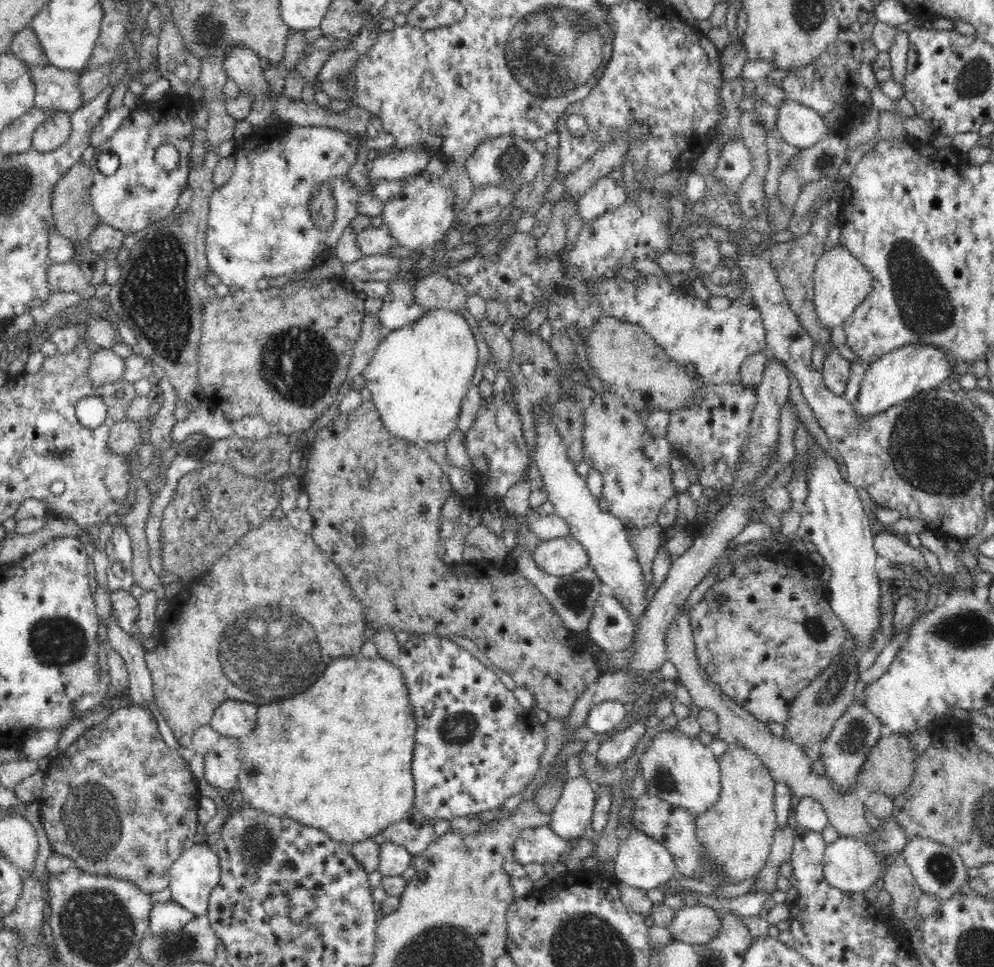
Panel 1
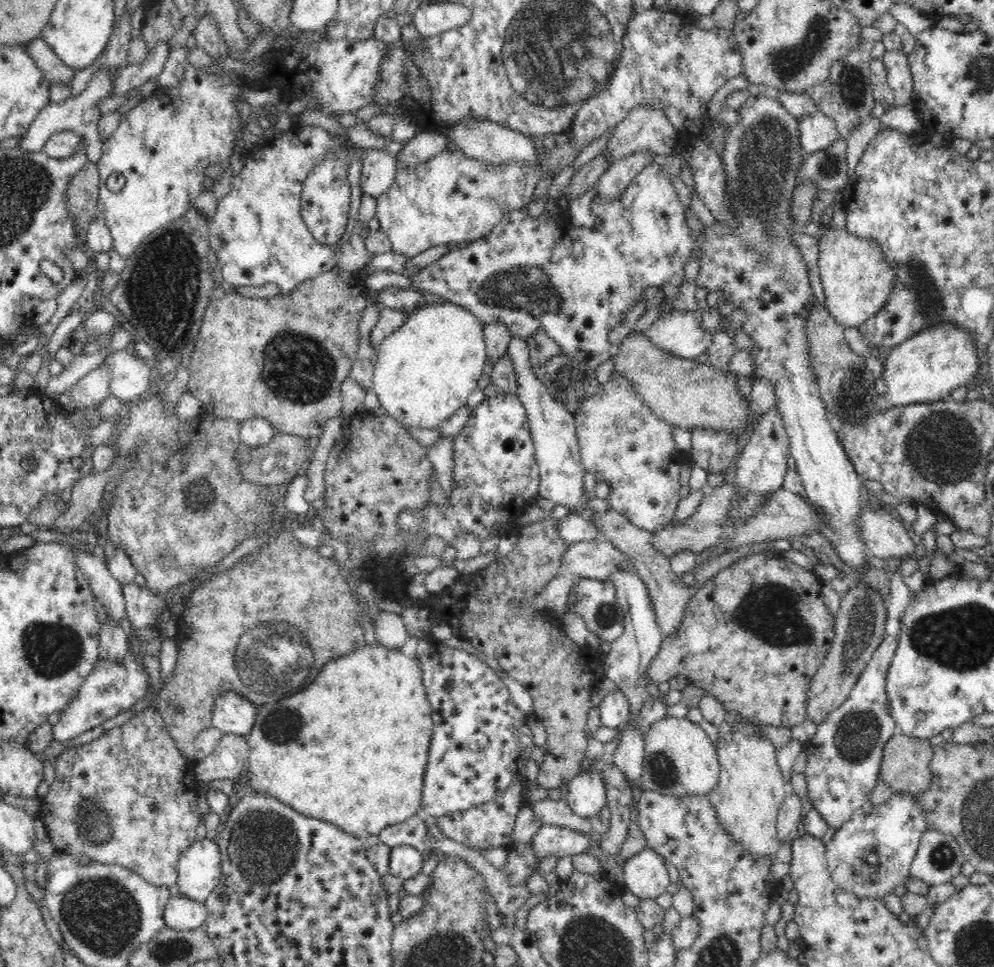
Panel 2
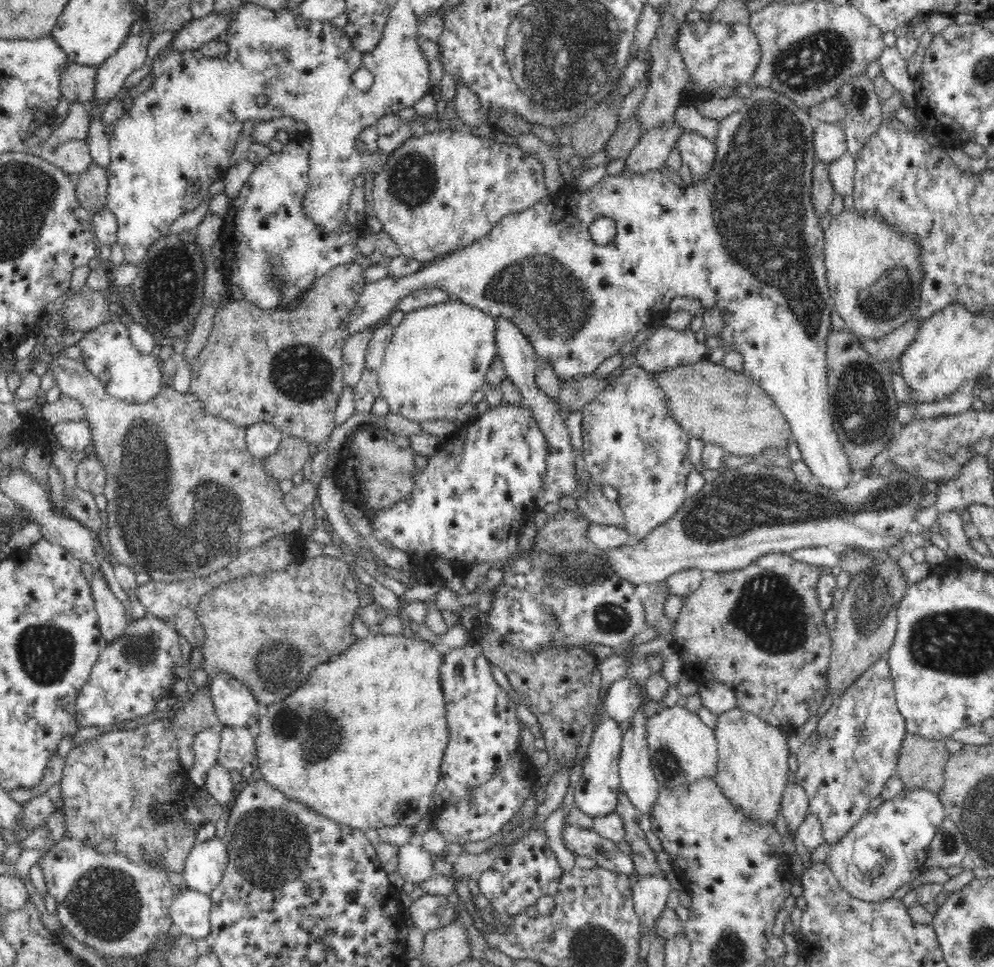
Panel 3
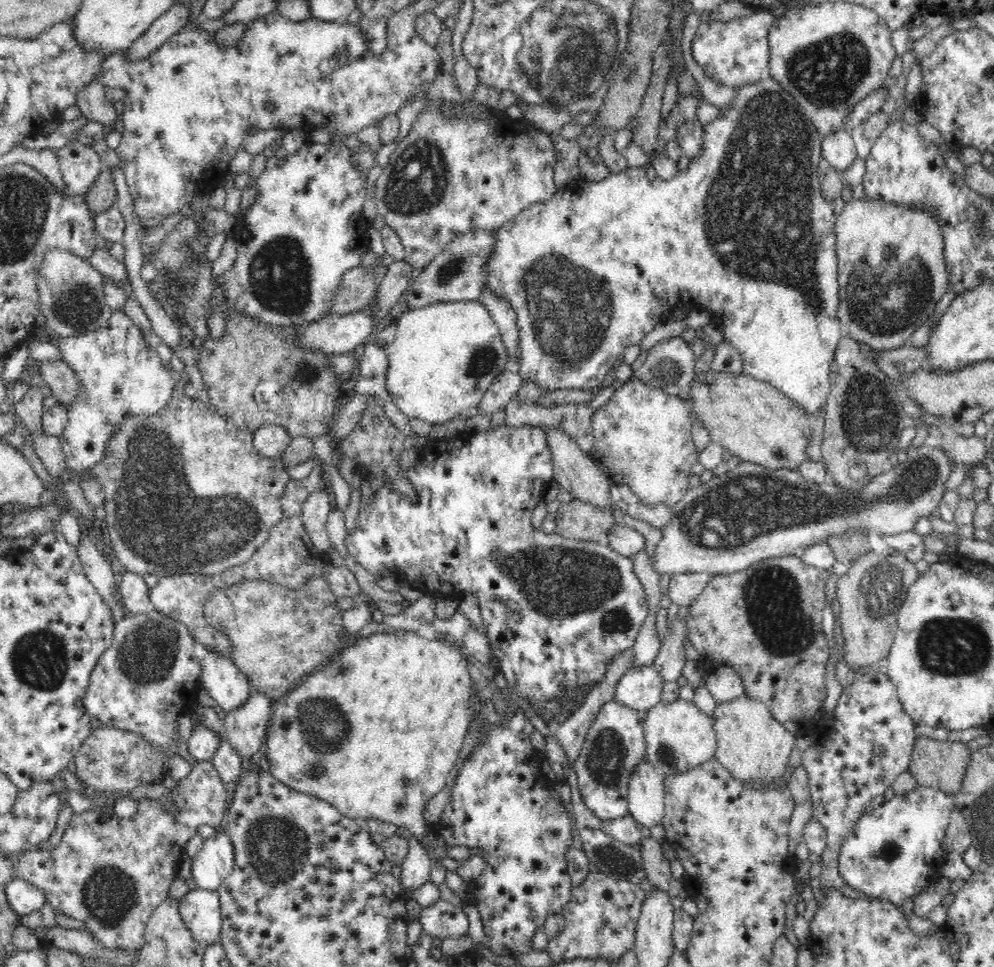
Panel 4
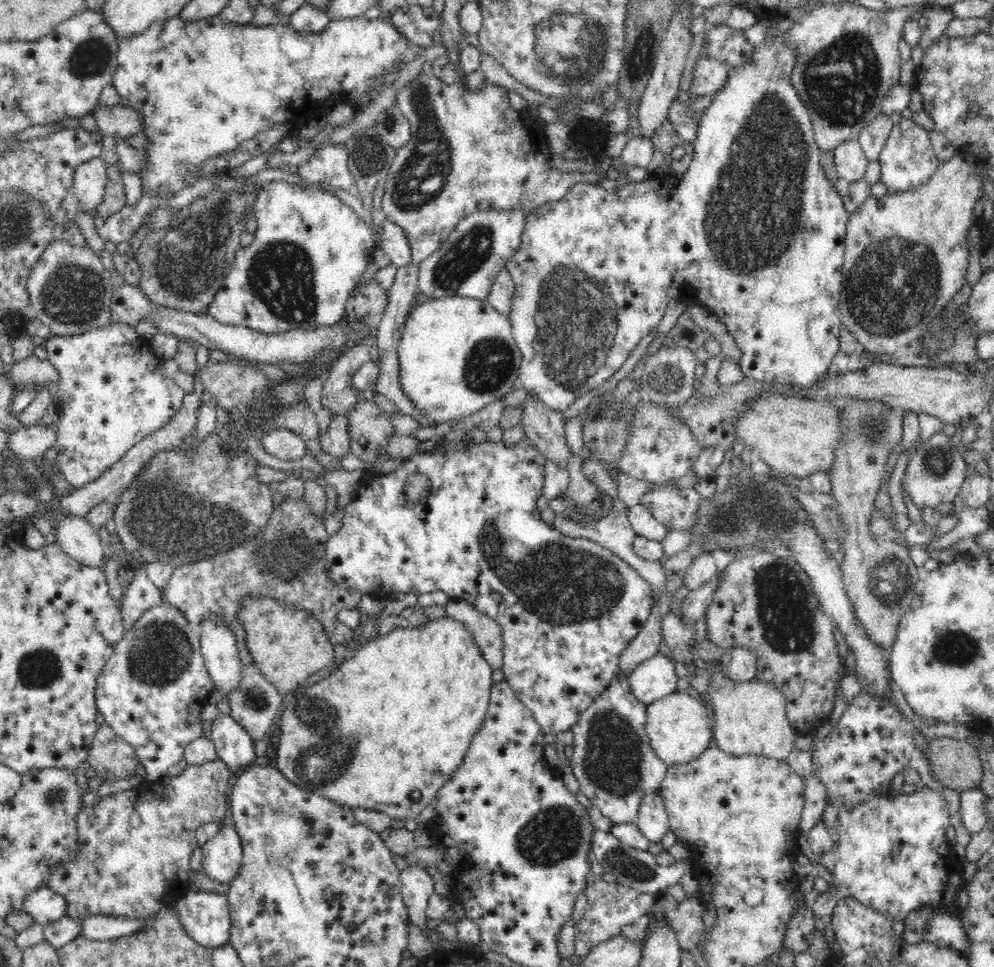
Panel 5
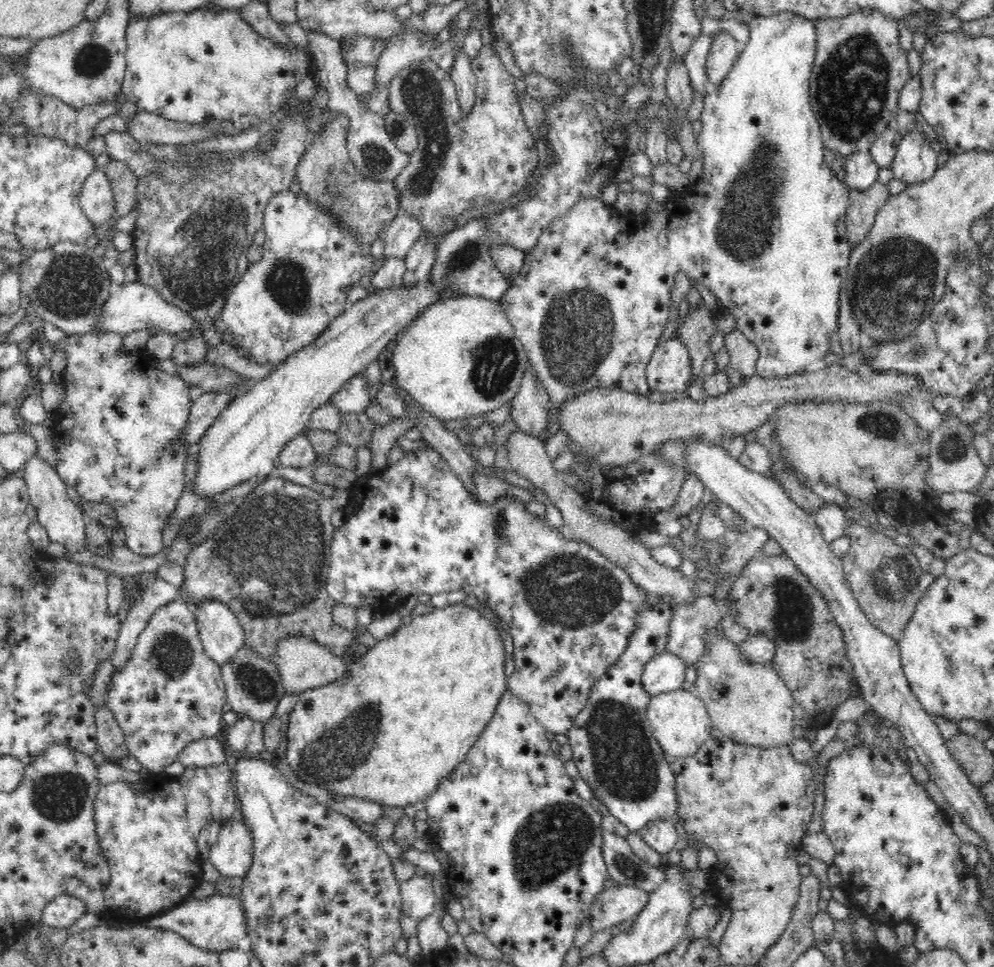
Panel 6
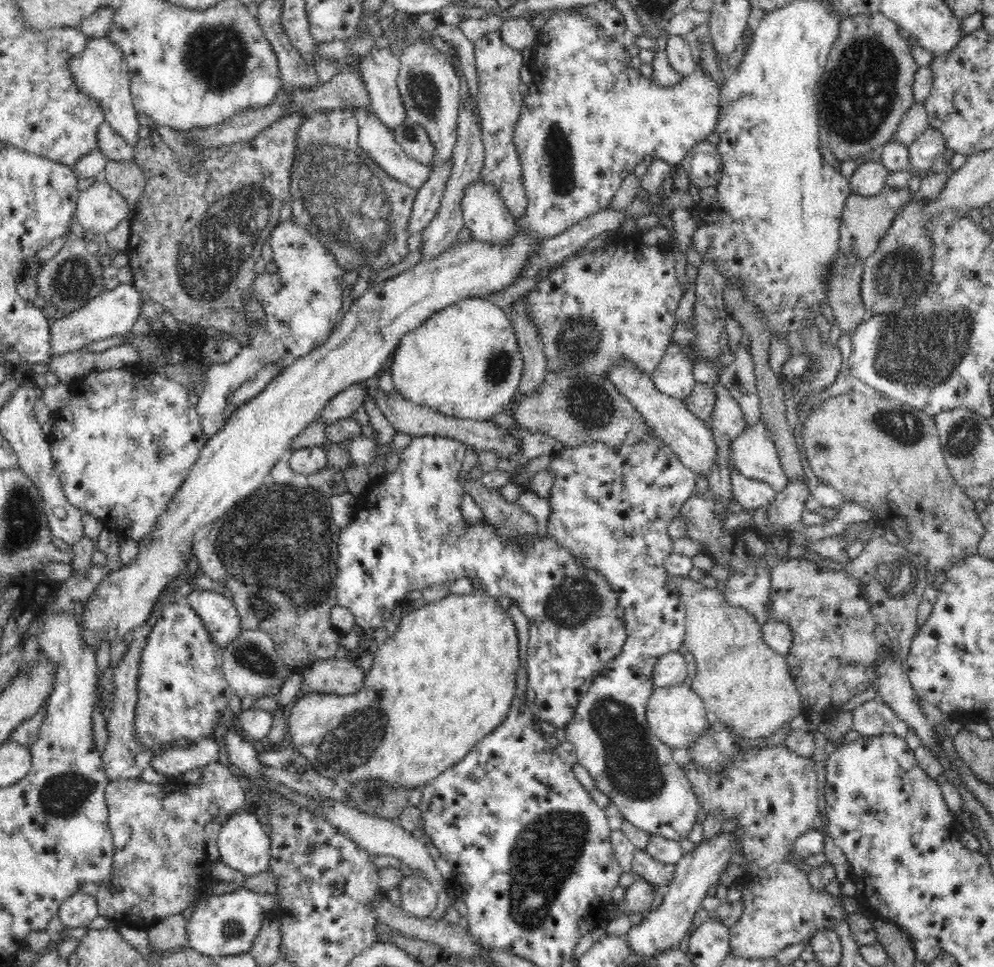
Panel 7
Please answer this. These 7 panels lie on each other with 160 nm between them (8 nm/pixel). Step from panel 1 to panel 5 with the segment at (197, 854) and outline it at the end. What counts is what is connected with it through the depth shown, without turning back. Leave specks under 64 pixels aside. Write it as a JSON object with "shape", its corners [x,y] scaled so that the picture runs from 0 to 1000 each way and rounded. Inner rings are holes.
{"shape":[[[236,853],[223,854],[204,875],[205,904],[217,912],[231,913],[237,908],[244,886],[243,872]]]}

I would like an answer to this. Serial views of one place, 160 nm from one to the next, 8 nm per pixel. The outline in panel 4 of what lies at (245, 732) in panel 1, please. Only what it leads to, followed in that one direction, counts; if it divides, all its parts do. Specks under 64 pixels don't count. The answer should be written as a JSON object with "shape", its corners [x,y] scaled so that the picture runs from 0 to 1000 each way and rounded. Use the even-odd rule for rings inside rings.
{"shape":[[[218,672],[202,674],[204,696],[203,714],[209,716],[225,738],[242,732],[253,720],[254,711],[247,697]]]}

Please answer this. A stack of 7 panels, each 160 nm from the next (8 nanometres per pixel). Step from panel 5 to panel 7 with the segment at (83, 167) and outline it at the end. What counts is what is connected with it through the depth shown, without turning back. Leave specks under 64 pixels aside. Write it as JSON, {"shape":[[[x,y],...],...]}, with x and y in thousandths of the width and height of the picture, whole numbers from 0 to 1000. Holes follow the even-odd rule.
{"shape":[[[103,184],[79,199],[76,225],[85,237],[104,246],[123,228],[131,225],[131,212]]]}

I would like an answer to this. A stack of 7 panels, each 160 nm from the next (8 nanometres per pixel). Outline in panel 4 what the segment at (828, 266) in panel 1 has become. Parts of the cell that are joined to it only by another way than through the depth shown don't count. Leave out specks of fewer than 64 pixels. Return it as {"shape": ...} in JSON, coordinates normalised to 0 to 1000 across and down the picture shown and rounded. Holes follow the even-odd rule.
{"shape":[[[857,207],[841,228],[843,264],[844,320],[842,328],[853,337],[855,350],[880,363],[913,358],[918,345],[930,337],[953,303],[954,280],[950,272],[950,241],[936,218],[924,214],[905,214],[897,209]]]}

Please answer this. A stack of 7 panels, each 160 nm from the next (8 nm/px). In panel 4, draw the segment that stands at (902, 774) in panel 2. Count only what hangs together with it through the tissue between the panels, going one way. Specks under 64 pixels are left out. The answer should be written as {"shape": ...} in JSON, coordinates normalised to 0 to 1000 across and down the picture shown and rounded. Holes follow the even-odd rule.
{"shape":[[[924,762],[916,780],[914,798],[926,813],[964,820],[977,776],[966,765],[942,766]]]}

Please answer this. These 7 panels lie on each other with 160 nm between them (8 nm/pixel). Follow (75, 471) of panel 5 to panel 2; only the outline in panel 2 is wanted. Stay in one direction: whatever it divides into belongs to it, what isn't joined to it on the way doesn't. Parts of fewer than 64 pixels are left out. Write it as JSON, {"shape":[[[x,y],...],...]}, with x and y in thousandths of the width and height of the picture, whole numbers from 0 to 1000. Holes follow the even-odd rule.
{"shape":[[[115,362],[106,370],[103,377],[107,377],[111,384],[111,407],[121,412],[125,419],[139,415],[140,410],[149,403],[151,390],[153,391],[157,383],[153,375],[143,371],[132,362]]]}

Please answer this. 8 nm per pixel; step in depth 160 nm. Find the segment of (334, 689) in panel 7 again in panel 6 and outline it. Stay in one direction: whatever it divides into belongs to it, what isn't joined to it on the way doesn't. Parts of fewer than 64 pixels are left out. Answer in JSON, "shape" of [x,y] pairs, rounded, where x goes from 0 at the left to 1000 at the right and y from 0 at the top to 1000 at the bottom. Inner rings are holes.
{"shape":[[[290,657],[280,663],[277,675],[271,679],[280,692],[286,713],[291,718],[302,718],[326,707],[334,707],[350,696],[349,686],[341,678],[334,676],[326,667],[306,657]]]}

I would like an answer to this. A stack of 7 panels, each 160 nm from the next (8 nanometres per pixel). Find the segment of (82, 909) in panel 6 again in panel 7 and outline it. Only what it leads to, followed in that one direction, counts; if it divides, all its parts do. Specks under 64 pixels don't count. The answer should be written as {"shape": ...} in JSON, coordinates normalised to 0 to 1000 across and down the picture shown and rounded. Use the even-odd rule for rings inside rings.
{"shape":[[[82,921],[64,930],[58,940],[58,947],[66,960],[88,959],[100,946],[100,937],[96,926]]]}

